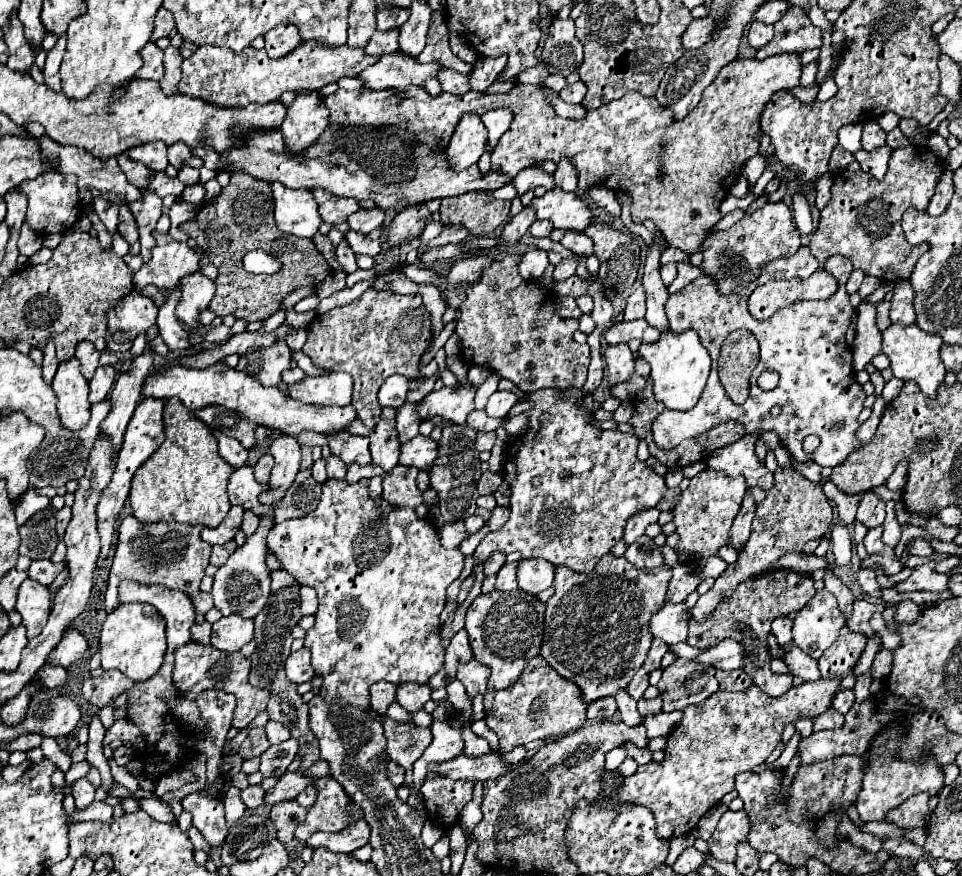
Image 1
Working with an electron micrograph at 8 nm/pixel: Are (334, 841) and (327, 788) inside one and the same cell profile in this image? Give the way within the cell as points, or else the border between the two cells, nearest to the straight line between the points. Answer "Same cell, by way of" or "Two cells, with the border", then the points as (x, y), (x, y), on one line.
Two cells, with the border (305, 843), (312, 834), (319, 831), (339, 832), (351, 826), (351, 823)

